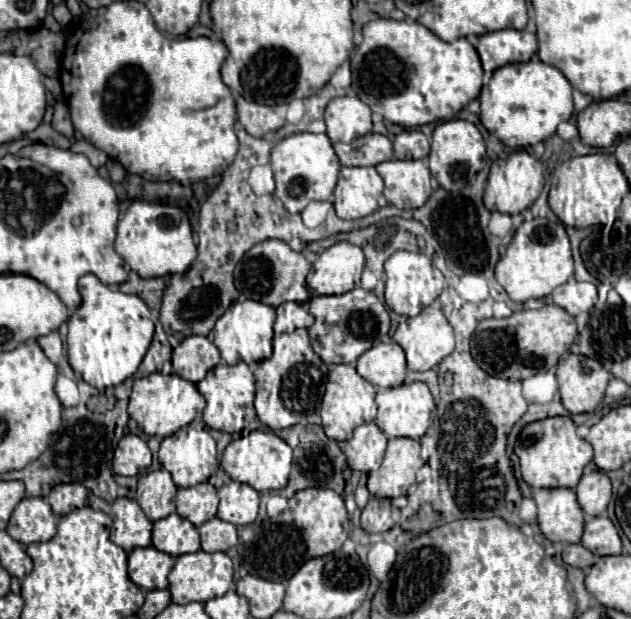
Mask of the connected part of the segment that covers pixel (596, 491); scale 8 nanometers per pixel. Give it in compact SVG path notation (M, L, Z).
M591 470L589 474L583 474L575 492L577 492L577 500L583 512L591 516L599 516L601 512L607 510L607 504L613 494L613 486L605 472Z

